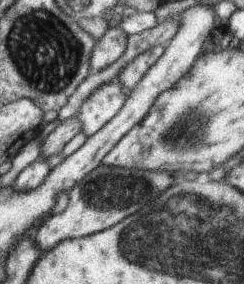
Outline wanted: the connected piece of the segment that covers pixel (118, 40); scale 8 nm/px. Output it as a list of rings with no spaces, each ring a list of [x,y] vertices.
[[[108,27],[101,38],[98,38],[89,59],[91,72],[103,70],[119,60],[127,50],[130,36],[121,27]]]

